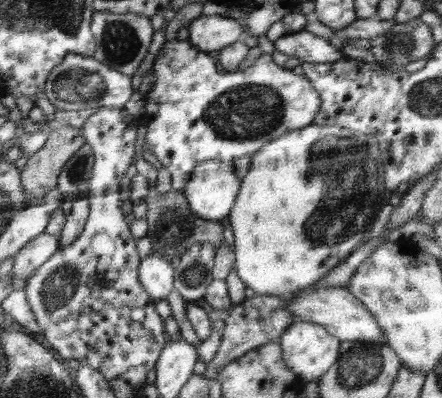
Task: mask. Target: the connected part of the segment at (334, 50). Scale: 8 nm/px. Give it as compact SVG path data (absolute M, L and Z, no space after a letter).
M307 30L284 35L274 41L274 46L277 51L305 63L325 64L345 57L336 42L327 41Z

